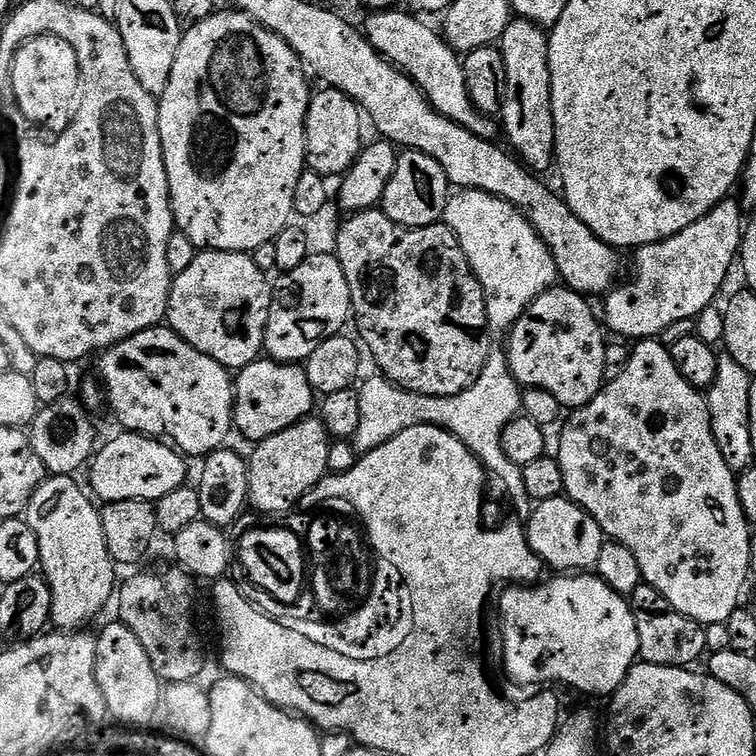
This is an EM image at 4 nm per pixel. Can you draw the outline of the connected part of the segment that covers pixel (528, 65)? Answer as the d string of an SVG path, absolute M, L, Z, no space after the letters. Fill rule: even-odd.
M513 18L510 26L506 26L506 34L502 34L498 41L498 47L506 62L506 90L499 115L503 135L504 132L508 135L508 140L512 143L511 151L519 157L525 168L544 174L548 167L553 167L556 159L548 32L539 24Z

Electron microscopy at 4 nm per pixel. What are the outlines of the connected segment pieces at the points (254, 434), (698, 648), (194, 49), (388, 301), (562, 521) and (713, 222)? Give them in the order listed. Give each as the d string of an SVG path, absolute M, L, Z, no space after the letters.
M261 358L250 362L250 366L239 369L234 376L236 405L232 411L235 431L241 432L251 442L259 442L297 424L299 420L309 419L318 404L317 393L310 386L310 378L300 364L282 364L279 360Z
M641 583L630 597L634 626L638 626L639 659L645 664L654 666L670 666L671 668L686 668L695 665L700 655L708 652L706 646L705 625L686 618L686 614L678 614L654 586Z
M227 10L228 12L213 11L203 20L197 20L191 26L192 29L185 31L180 38L178 46L178 54L174 58L174 70L170 70L170 82L166 86L164 93L158 98L160 109L158 110L158 134L162 138L162 154L166 162L166 178L170 186L170 202L172 203L172 218L175 227L182 233L186 234L186 238L190 238L190 242L194 242L194 246L198 250L211 250L214 252L242 252L250 254L254 250L258 250L258 246L266 246L271 244L273 240L278 238L278 234L282 234L282 230L289 227L290 221L294 216L294 190L298 187L298 178L302 178L302 174L306 171L308 162L308 151L306 150L306 114L308 107L312 101L313 89L308 89L308 76L306 65L300 59L299 54L294 51L288 43L284 41L278 34L272 32L266 26L259 24L254 18L250 18L247 13L237 10Z
M379 207L368 208L364 212L353 212L347 219L348 221L336 232L334 255L336 261L342 266L342 270L346 274L346 282L350 286L352 316L354 317L354 324L356 320L357 330L360 331L361 337L359 336L359 339L362 341L367 355L369 352L373 362L380 367L377 369L387 380L397 384L398 387L427 396L453 396L454 394L462 394L462 390L474 386L474 382L478 382L478 378L486 366L486 358L490 351L490 343L488 344L490 333L486 318L484 288L478 282L466 254L462 254L462 246L456 235L443 222L431 224L425 228L404 228L400 224L395 224Z
M564 496L541 500L526 520L526 531L532 551L540 555L549 569L560 574L580 574L595 569L598 554L606 543L604 531L584 508Z
M729 198L714 206L710 214L698 218L694 226L686 226L686 230L662 242L635 249L632 280L617 283L607 293L603 301L604 312L602 308L603 323L620 335L617 337L639 342L659 337L659 332L702 315L715 302L720 287L727 282L732 264L734 268L737 263L745 227L746 212L741 201Z

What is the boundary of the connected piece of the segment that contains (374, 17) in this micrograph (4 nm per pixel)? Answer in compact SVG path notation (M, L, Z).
M403 10L371 11L362 23L362 30L374 50L384 59L409 76L420 88L420 92L428 99L435 112L441 112L450 122L470 130L483 140L495 141L498 136L498 124L493 117L483 116L474 106L470 98L470 90L466 86L464 61L461 53L455 52L439 31L436 32L427 24L427 19Z

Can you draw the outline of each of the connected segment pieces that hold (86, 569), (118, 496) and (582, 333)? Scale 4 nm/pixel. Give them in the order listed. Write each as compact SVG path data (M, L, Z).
M49 475L42 482L42 486L38 486L34 498L30 498L26 513L30 530L34 530L34 534L38 538L39 571L47 580L48 588L52 591L51 623L57 629L66 632L87 629L89 627L88 623L111 600L113 603L114 593L118 588L118 579L116 580L118 565L112 559L110 550L106 546L106 534L102 534L100 508L94 503L93 497L87 491L84 493L74 481L75 479L72 476Z
M127 430L119 434L121 436L114 437L105 448L103 445L90 461L91 491L97 501L104 504L127 500L155 502L162 498L162 494L170 494L170 490L185 487L189 461L171 443Z
M553 286L525 310L506 337L508 365L517 382L524 388L541 388L554 394L554 398L558 398L558 402L568 410L586 406L604 389L606 383L604 371L609 341L604 340L605 329L598 319L597 309L595 312L588 304L591 303L571 288Z

